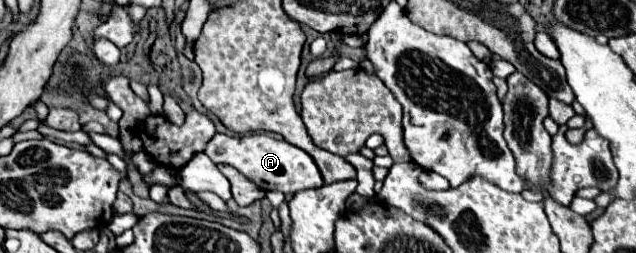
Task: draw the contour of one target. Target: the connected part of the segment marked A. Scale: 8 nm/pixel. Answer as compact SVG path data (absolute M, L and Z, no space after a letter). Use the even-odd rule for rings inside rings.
M214 134L214 138L206 144L206 156L214 164L228 164L236 168L262 190L280 190L284 194L294 194L308 188L320 188L324 184L318 168L314 166L314 160L304 150L290 146L286 140L272 138L268 134L244 134L238 138Z

